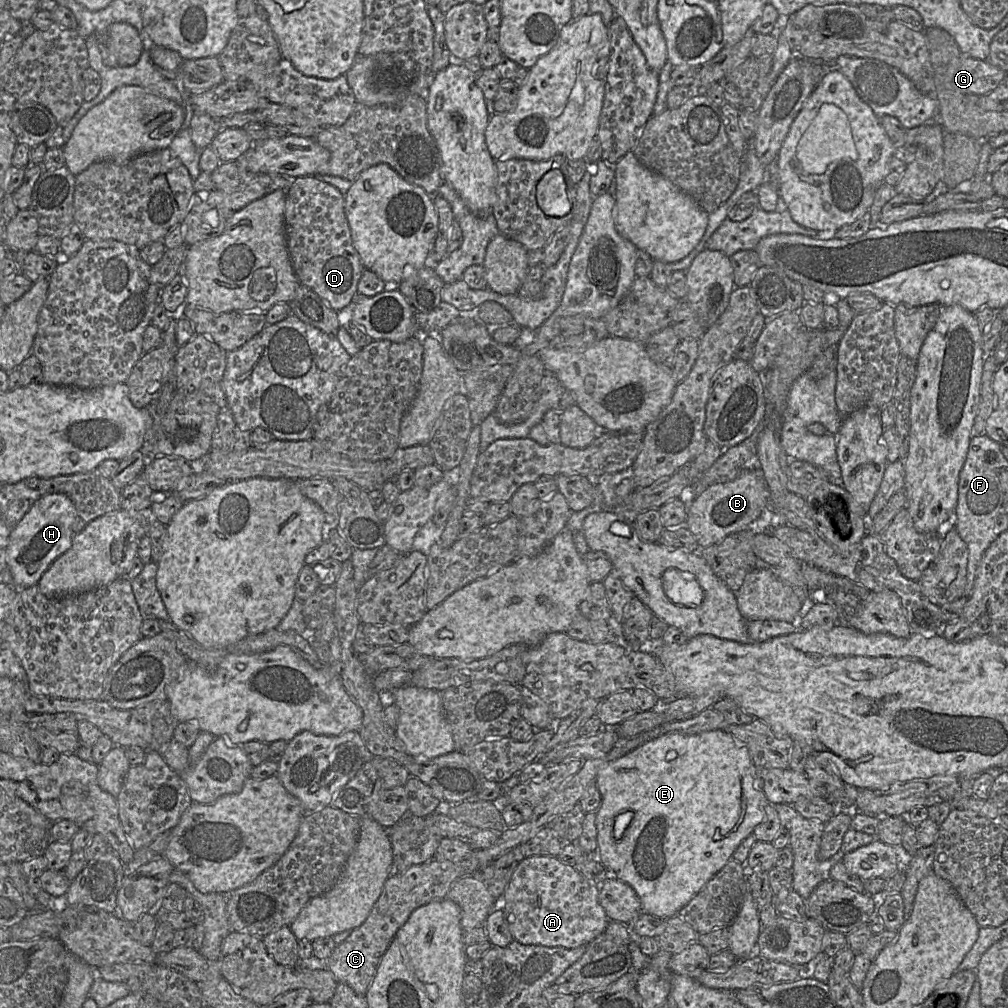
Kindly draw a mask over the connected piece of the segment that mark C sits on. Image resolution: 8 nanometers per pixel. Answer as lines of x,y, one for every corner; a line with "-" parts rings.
434,859
414,865
401,874
389,876
367,919
353,929
342,943
335,946
332,954
326,959
326,968
339,983
345,983
357,994
365,995
375,977
380,960
411,913
431,901
446,898
451,884
461,877
465,877
465,872
458,865

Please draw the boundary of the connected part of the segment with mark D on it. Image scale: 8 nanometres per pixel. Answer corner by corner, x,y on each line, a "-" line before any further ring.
313,176
295,178
286,190
283,221
288,254
299,282
313,290
336,312
348,306
358,296
357,284
366,268
352,244
344,196
334,186

